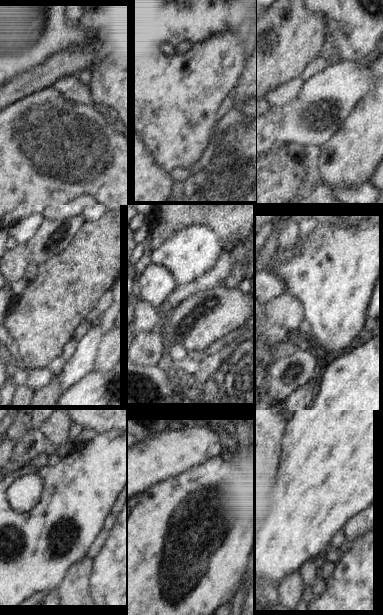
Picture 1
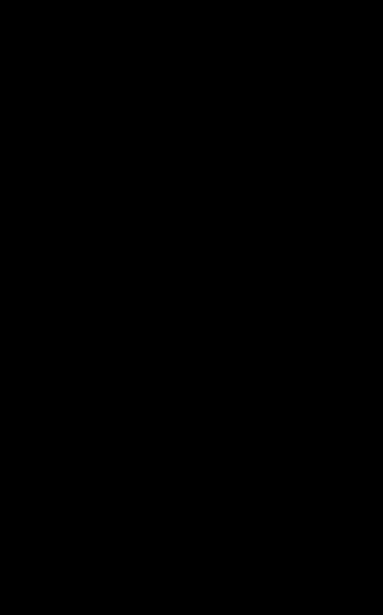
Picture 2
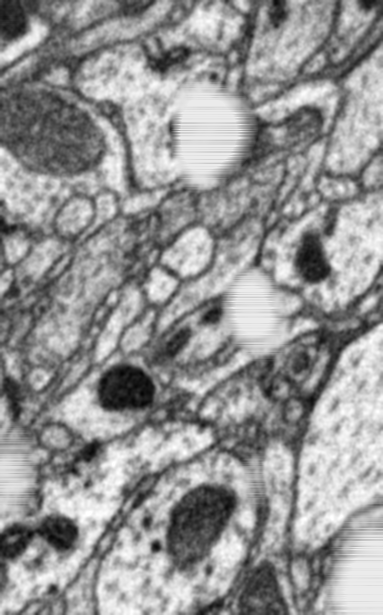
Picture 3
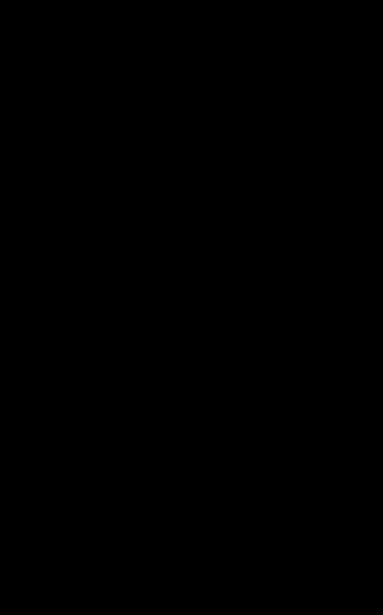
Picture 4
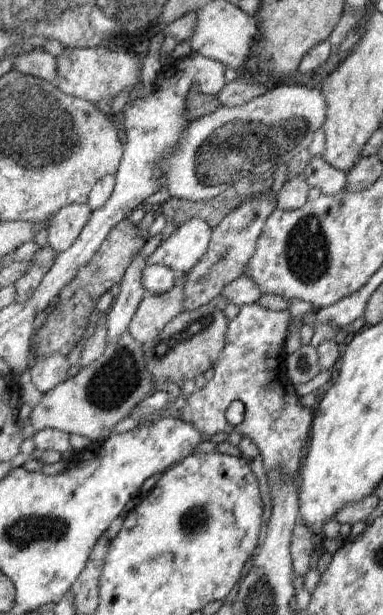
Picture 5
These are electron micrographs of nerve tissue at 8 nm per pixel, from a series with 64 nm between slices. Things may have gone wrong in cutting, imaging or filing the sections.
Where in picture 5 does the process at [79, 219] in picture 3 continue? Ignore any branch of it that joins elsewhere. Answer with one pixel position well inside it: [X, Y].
[65, 228]

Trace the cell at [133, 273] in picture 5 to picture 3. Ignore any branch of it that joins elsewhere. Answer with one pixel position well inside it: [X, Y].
[133, 301]

